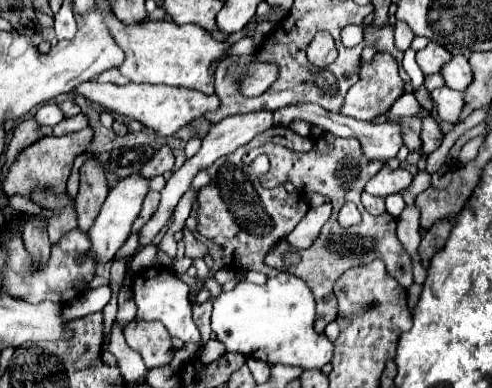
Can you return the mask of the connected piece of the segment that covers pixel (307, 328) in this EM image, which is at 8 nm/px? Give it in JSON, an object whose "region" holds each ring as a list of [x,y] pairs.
{"region":[[[279,273],[277,277],[269,277],[265,285],[255,285],[249,281],[239,281],[235,289],[223,291],[213,299],[213,315],[211,329],[217,339],[231,353],[241,353],[245,357],[261,359],[269,365],[295,365],[301,369],[321,369],[333,359],[333,341],[327,339],[325,333],[315,331],[315,297],[307,283],[291,273]]]}

